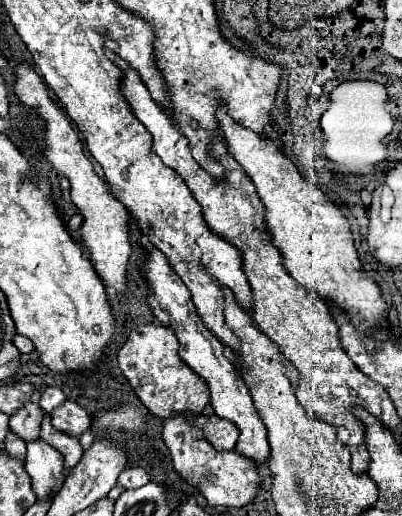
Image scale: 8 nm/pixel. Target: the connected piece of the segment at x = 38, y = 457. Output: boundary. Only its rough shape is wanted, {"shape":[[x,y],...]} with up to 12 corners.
{"shape":[[27,442],[25,468],[37,500],[63,486],[61,452]]}

